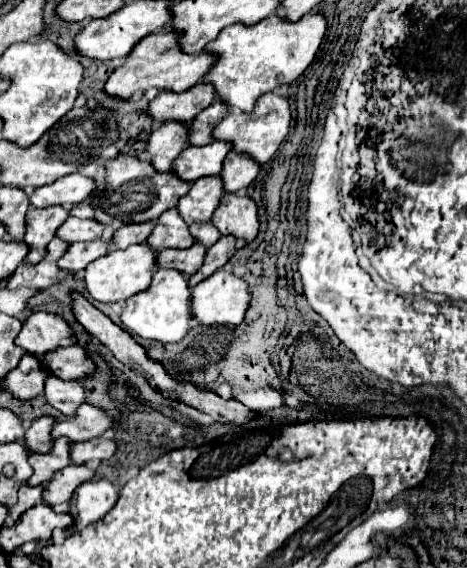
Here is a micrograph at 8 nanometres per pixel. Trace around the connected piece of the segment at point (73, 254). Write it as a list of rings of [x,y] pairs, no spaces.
[[[107,238],[93,240],[89,244],[75,242],[75,244],[69,244],[69,248],[65,250],[65,254],[57,260],[57,266],[61,270],[67,270],[67,272],[79,272],[89,262],[105,256],[109,250],[111,250],[111,240],[107,240]]]

